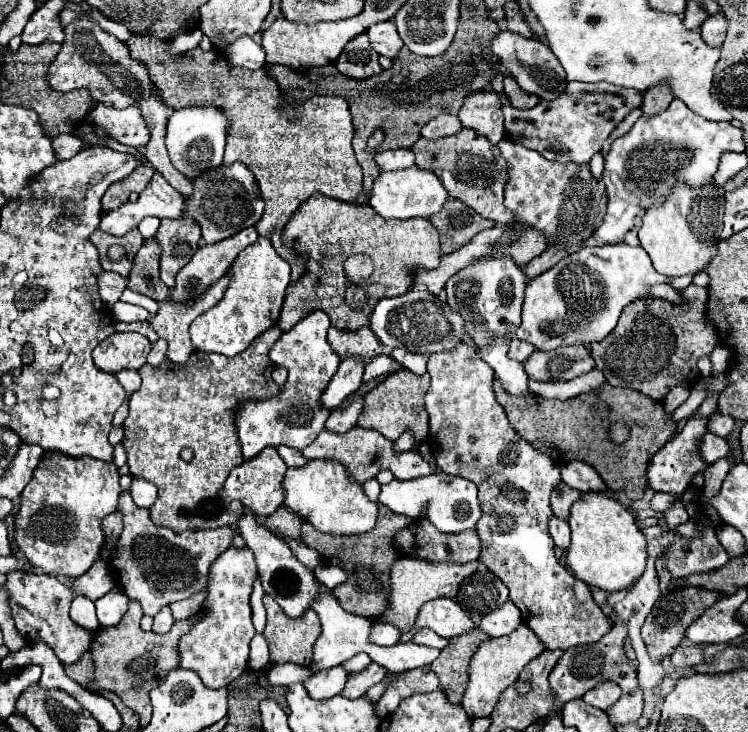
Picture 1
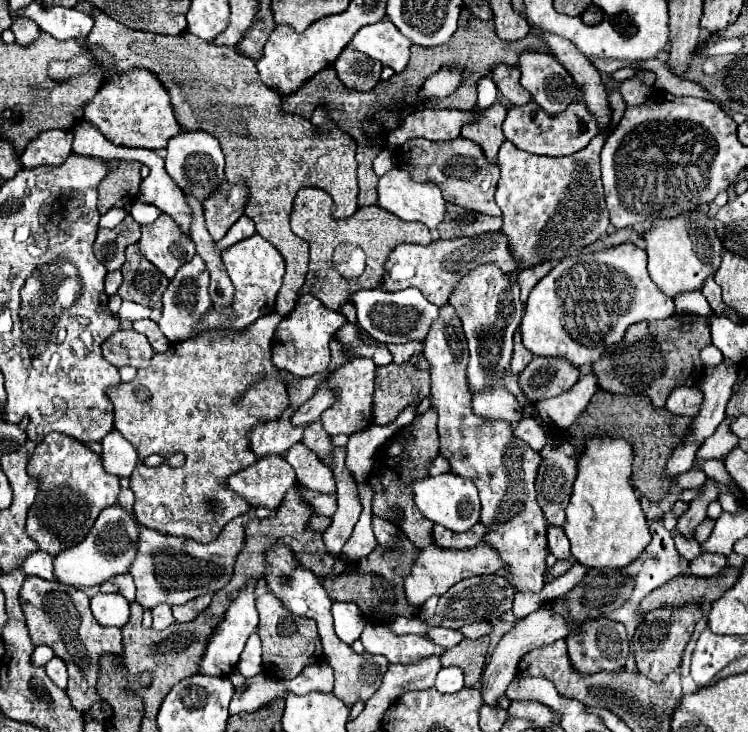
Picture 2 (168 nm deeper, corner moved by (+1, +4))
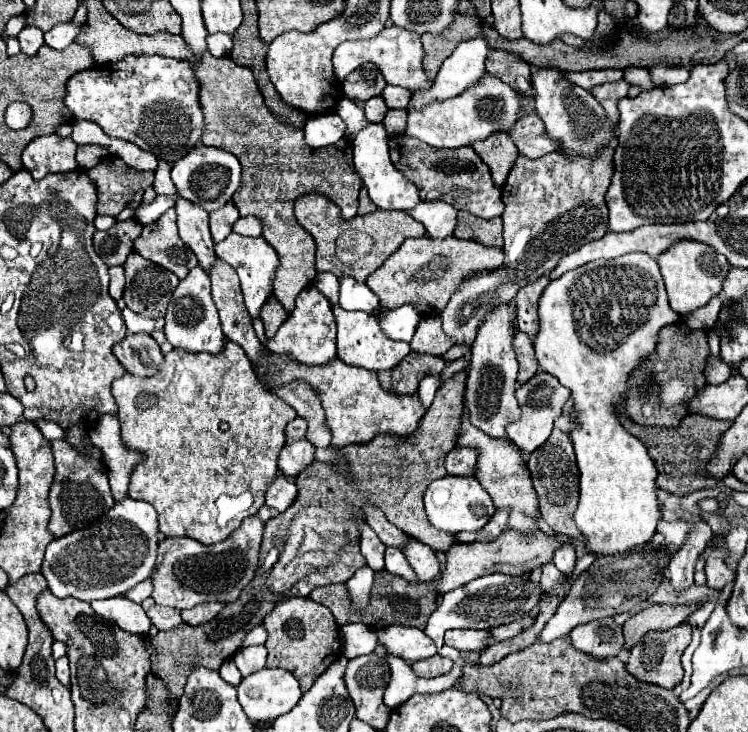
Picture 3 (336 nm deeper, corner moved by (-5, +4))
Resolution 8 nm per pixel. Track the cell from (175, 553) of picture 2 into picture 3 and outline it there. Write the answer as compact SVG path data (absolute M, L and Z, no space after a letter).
M252 515L242 521L242 525L228 535L222 543L202 545L196 539L186 537L166 537L158 543L158 561L154 573L150 575L154 591L152 599L156 605L166 605L174 609L192 609L202 601L236 601L240 591L252 581L258 569L258 549L262 543L264 523Z

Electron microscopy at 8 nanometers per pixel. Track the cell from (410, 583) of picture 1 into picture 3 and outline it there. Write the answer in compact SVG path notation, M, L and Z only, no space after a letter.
M504 531L500 537L496 537L494 541L488 543L468 543L468 545L452 545L446 551L446 567L440 573L440 579L436 583L436 593L444 595L456 587L462 587L464 583L488 575L488 573L504 573L504 575L526 575L530 573L534 567L544 565L548 561L552 561L552 553L558 545L568 543L572 539L564 537L548 537L542 531L534 531L530 535L522 535L516 531Z

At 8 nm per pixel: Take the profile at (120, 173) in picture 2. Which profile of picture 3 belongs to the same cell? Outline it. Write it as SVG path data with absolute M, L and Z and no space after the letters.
M108 155L88 175L98 187L98 213L116 217L124 207L136 209L142 195L154 181L154 171L138 171L128 167L120 157Z

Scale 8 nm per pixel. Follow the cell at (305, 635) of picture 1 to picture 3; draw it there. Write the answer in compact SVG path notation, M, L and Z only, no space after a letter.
M290 597L280 601L262 623L268 631L268 661L266 667L280 667L290 671L298 681L302 691L308 691L318 675L322 675L340 657L340 633L334 615L324 605L312 601L310 597Z

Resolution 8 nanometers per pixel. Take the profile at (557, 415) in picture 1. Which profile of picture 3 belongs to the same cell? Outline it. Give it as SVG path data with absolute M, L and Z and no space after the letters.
M618 413L618 419L626 427L628 433L638 437L648 447L648 453L658 469L658 477L656 477L658 489L684 497L692 491L718 485L716 481L706 477L704 467L706 467L706 461L710 461L710 457L714 455L720 435L732 425L732 421L720 421L720 419L712 419L712 417L704 417L704 415L686 415L678 427L662 429L656 425L638 425L638 423L630 421L628 415L624 415L624 413Z

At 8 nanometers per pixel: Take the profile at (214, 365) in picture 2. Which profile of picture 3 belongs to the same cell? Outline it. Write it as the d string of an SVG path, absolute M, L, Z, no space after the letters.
M226 339L224 349L216 355L172 349L156 375L138 377L126 373L116 379L112 397L118 405L122 441L130 449L144 453L144 461L134 467L130 477L128 495L154 505L158 527L166 537L192 537L212 545L238 529L244 517L258 513L264 505L266 487L278 473L278 453L286 443L284 429L296 413L266 389L238 343Z

